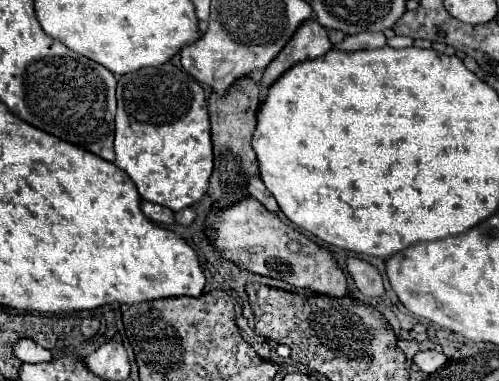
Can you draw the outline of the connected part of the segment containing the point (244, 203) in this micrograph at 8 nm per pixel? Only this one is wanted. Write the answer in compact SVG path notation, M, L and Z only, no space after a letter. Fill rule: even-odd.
M246 197L240 203L222 209L218 213L208 213L206 225L214 227L214 249L220 257L230 263L248 269L258 275L286 281L294 287L310 289L328 297L348 295L348 281L344 271L338 267L332 253L286 225L278 215L270 213L254 197ZM290 243L298 243L298 251L290 249Z

